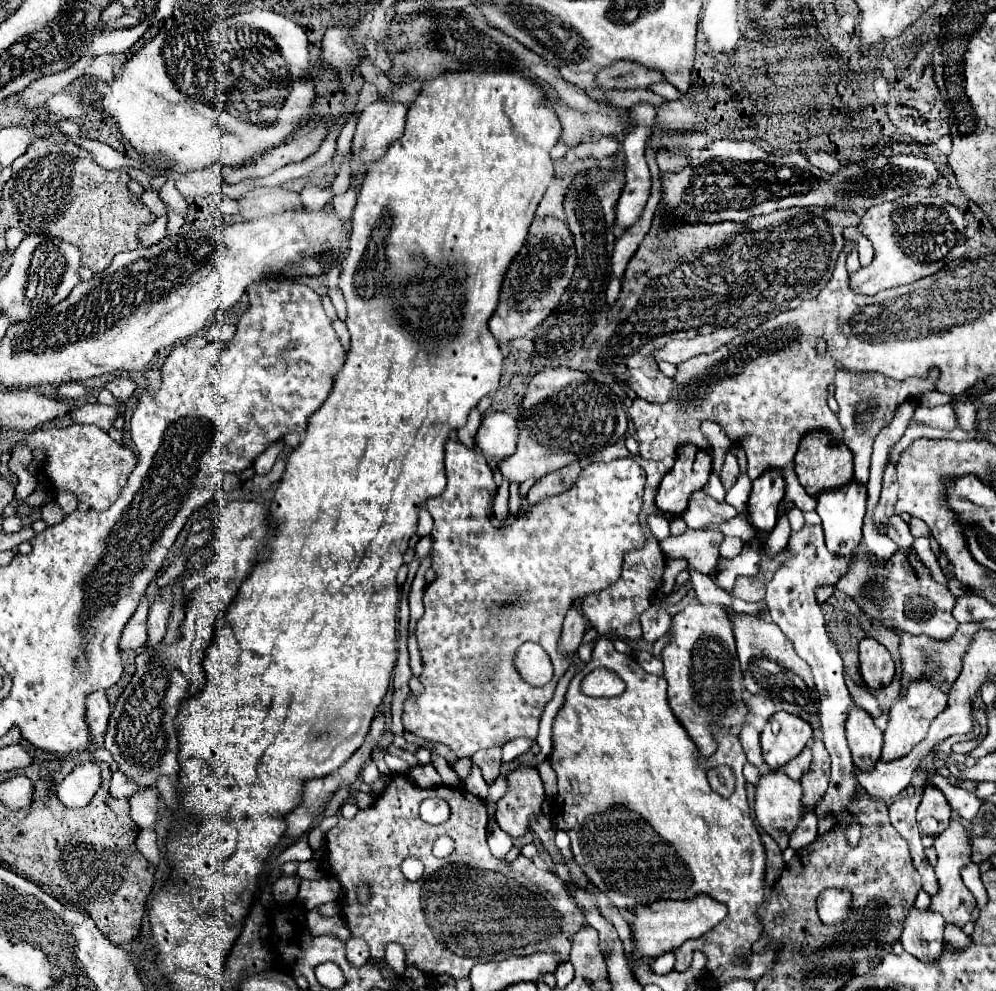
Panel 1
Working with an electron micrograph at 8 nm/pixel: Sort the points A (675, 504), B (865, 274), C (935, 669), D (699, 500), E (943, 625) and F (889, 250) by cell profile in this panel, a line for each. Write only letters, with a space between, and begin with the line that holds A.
A
B F
C
D
E

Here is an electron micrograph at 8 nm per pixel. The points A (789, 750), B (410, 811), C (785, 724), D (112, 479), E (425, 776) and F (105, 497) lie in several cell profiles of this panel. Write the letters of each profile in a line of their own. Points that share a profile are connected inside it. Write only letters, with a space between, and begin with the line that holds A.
A C
B
D F
E

